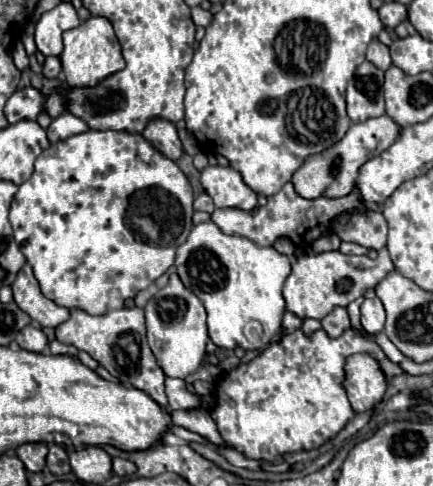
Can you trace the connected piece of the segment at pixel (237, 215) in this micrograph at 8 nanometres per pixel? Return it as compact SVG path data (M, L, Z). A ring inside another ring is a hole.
M286 183L276 195L268 197L268 203L264 207L258 207L254 211L242 211L242 209L216 209L210 219L226 233L226 235L242 235L252 239L258 245L272 245L278 237L290 237L294 245L298 245L298 239L312 243L318 237L326 235L326 231L330 229L330 219L338 213L344 211L362 211L362 203L360 203L360 193L354 189L348 197L342 199L302 199L296 191L292 183Z

